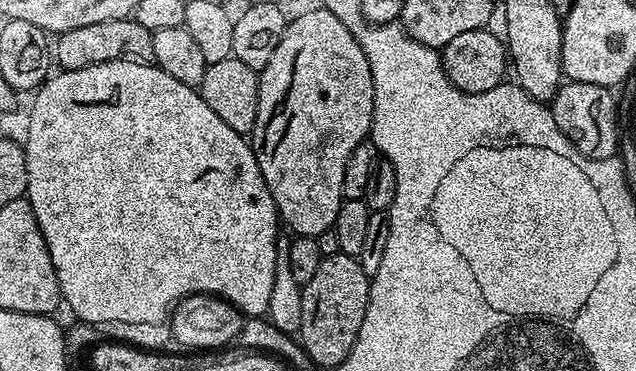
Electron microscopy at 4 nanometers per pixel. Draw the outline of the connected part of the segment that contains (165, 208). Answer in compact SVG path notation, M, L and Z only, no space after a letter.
M110 60L109 62L94 64L86 68L60 70L59 72L53 73L51 77L40 83L35 93L31 95L31 98L32 106L29 105L27 107L29 132L22 143L24 155L26 156L26 172L28 173L28 192L26 197L29 204L34 208L34 216L38 220L38 228L42 232L44 243L50 252L50 260L54 264L54 272L58 276L60 297L63 305L65 307L69 306L69 308L77 314L75 317L79 319L79 321L91 323L92 326L96 328L102 328L102 326L108 325L111 327L118 320L122 320L123 322L152 322L152 318L160 318L160 314L164 314L164 306L168 306L168 302L172 302L172 298L176 298L176 294L184 294L184 290L193 291L195 294L216 295L227 302L231 302L244 316L249 316L249 314L260 314L260 316L267 315L268 305L270 304L270 292L274 292L276 236L278 233L276 205L270 196L270 188L266 188L266 180L258 168L258 160L256 159L256 154L252 150L251 141L249 141L245 135L234 132L234 128L228 127L227 124L210 109L210 104L206 104L206 100L202 100L202 96L197 87L182 84L182 80L174 80L174 76L166 76L166 72L162 72L154 64L147 66L146 64L130 64L130 60Z

